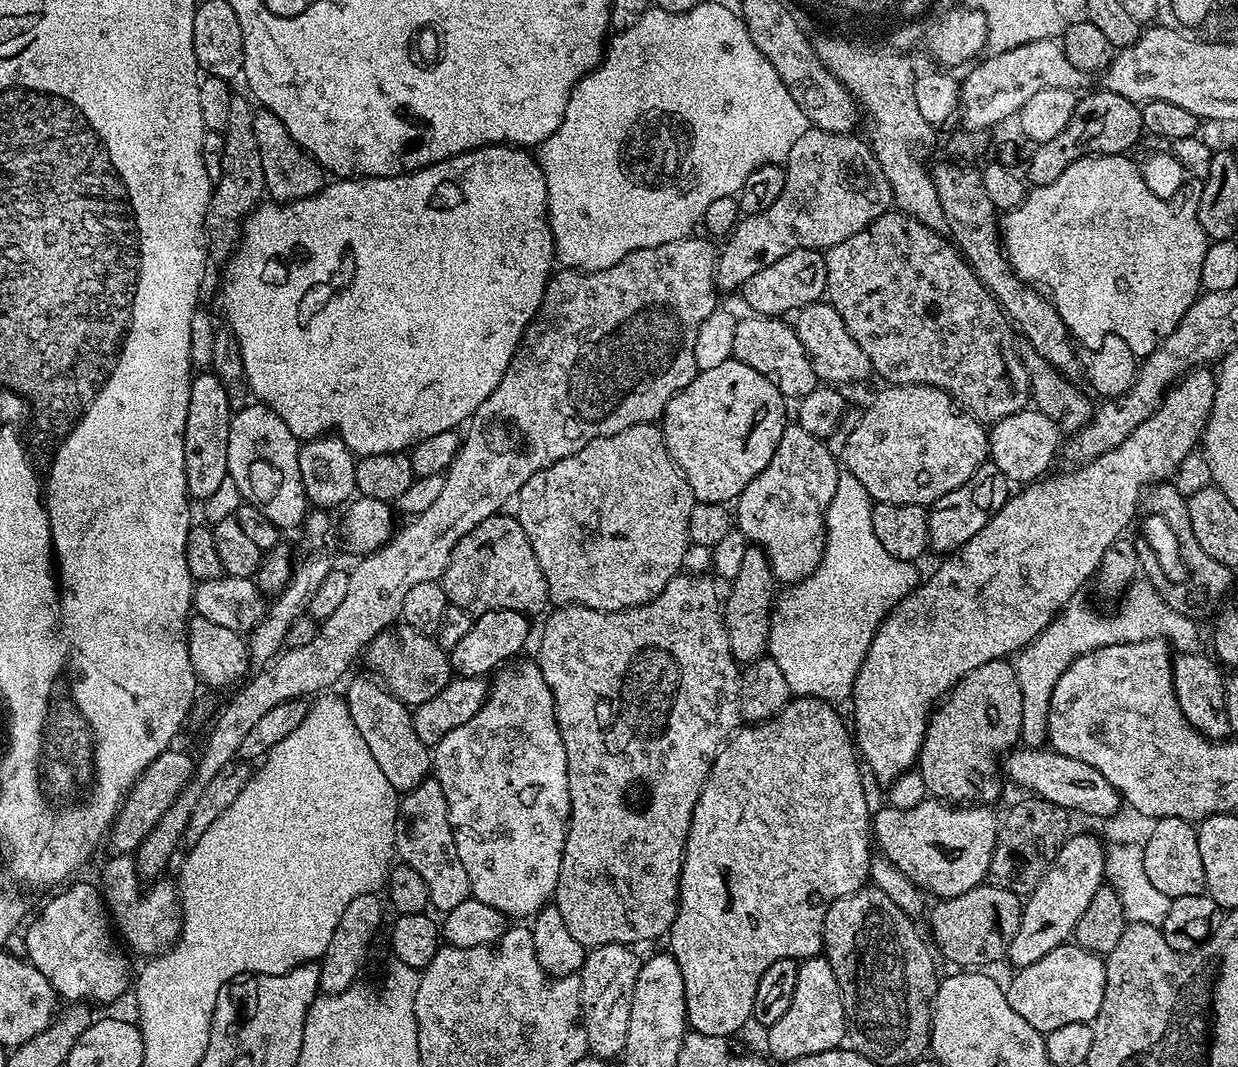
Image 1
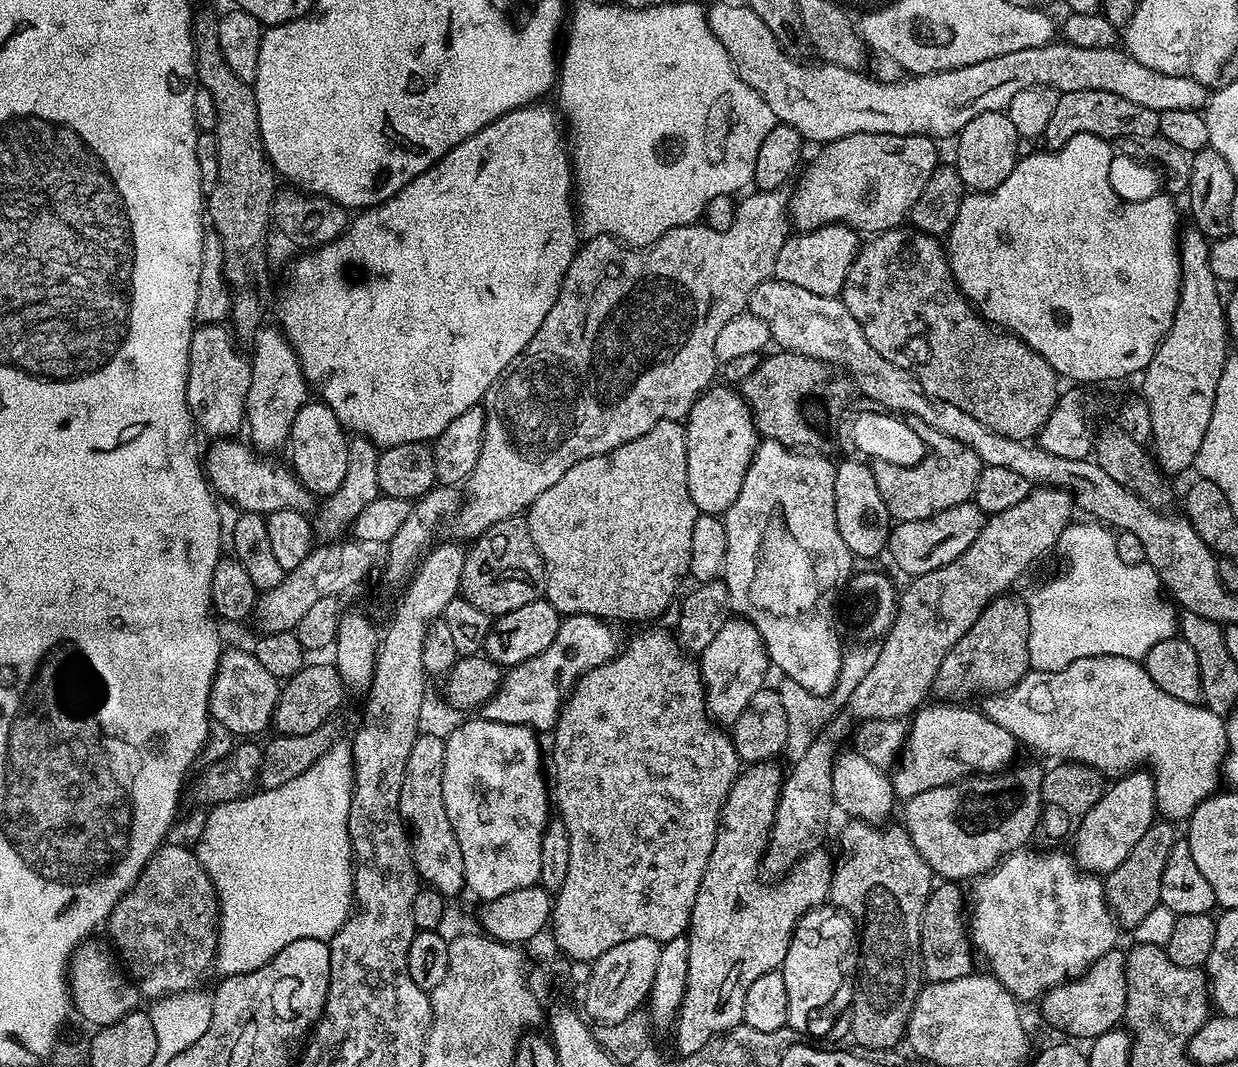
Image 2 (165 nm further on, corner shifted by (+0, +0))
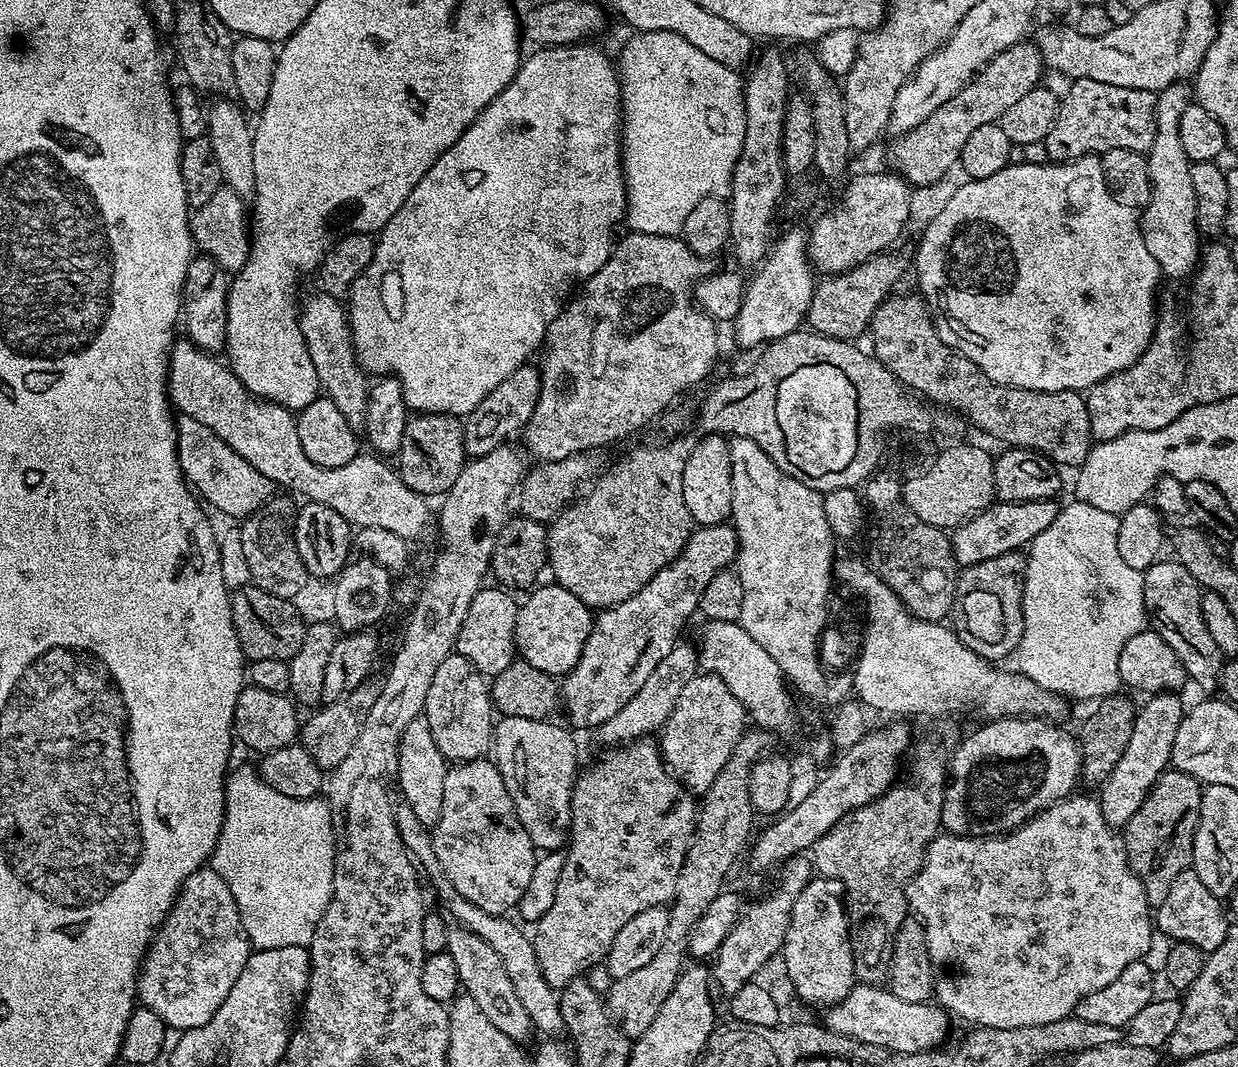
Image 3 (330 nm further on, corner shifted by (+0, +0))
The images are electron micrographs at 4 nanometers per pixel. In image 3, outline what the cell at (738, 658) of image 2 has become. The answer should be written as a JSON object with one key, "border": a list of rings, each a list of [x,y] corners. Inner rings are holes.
{"border":[[[698,674],[686,682],[670,718],[659,733],[658,747],[669,772],[685,789],[696,794],[707,792],[718,778],[722,766],[730,758],[734,746],[746,731],[746,713],[742,702],[734,698],[730,687],[722,678],[709,674]]]}

